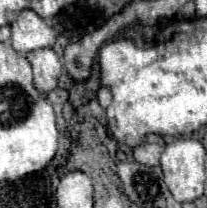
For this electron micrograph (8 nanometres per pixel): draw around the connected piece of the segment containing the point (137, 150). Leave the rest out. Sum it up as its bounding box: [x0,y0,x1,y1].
[134,143,162,167]

